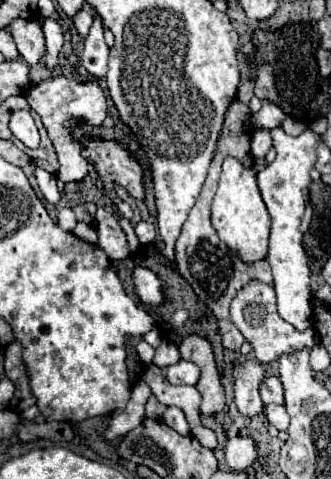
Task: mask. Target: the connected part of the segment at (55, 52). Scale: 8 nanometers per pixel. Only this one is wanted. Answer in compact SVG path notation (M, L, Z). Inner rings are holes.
M43 18L41 20L41 28L43 28L43 34L45 34L45 46L47 46L45 58L47 58L47 64L55 66L57 58L59 58L59 52L63 48L63 30L51 18Z

